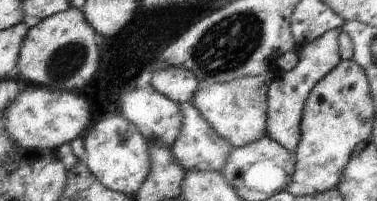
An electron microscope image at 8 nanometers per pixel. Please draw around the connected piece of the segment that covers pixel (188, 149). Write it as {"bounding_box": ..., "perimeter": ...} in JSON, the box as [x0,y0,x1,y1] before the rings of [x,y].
{"bounding_box":[171,102,234,172],"perimeter":[[[192,102],[178,105],[182,126],[171,146],[172,154],[184,170],[220,172],[234,147],[216,134]]]}

